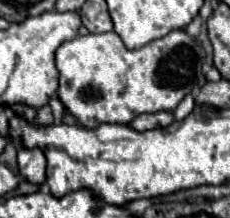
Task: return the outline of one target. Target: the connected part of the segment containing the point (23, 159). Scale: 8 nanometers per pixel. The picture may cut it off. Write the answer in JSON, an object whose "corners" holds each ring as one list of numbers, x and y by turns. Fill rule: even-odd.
{"corners":[[19,149,17,163,19,163,19,173,25,181,35,183,35,185,45,183,45,165,47,165,47,161,45,161,41,149]]}

